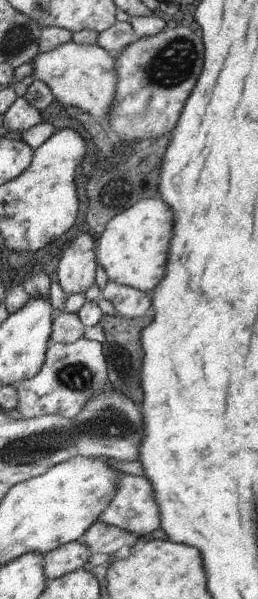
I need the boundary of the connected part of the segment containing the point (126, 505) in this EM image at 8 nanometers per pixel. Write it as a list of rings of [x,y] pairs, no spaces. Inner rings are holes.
[[[122,474],[116,480],[116,494],[100,512],[98,522],[116,526],[136,536],[152,534],[160,528],[160,510],[152,494],[150,482],[140,476]]]

